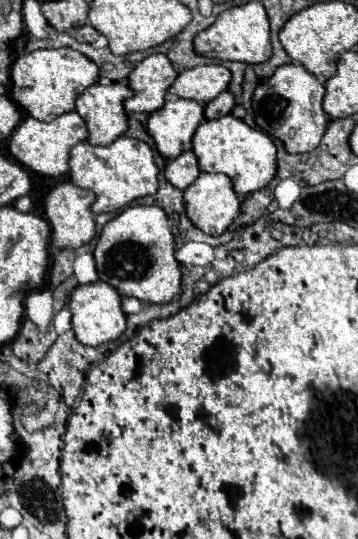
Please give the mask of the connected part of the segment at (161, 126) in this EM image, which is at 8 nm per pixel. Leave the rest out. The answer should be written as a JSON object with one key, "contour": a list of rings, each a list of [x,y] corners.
{"contour":[[[171,96],[161,110],[149,114],[145,128],[147,128],[149,136],[155,140],[155,146],[163,158],[177,158],[181,152],[191,150],[191,136],[203,120],[205,118],[203,118],[203,106],[201,104],[197,104],[193,100]]]}

